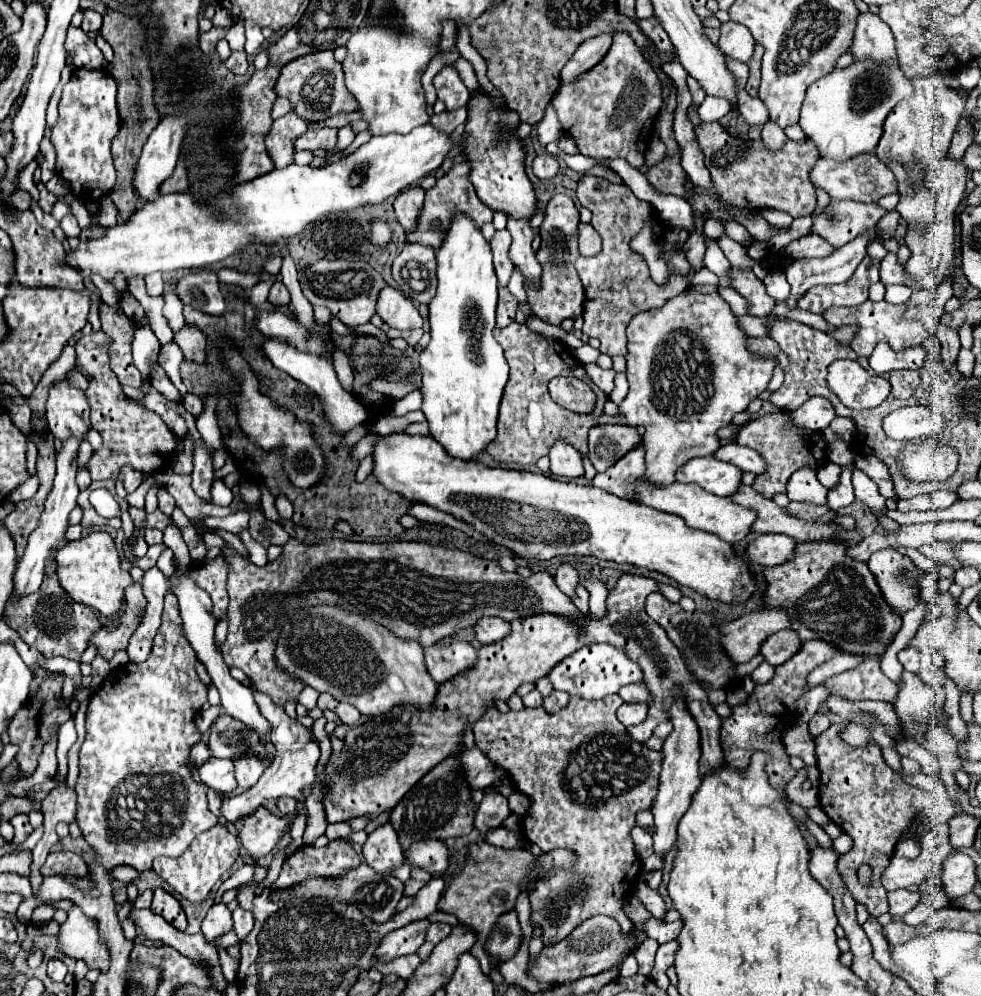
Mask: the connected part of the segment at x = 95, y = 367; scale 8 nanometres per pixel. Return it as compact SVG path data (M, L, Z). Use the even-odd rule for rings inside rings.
M103 331L85 335L77 341L77 365L81 365L87 373L91 373L89 389L85 391L87 403L91 407L91 425L99 435L103 437L103 443L97 451L93 451L91 459L85 463L85 469L91 473L93 481L99 479L117 479L119 469L123 465L131 465L133 469L141 473L155 473L165 463L169 463L169 455L175 451L179 437L161 421L157 413L145 411L133 401L125 401L125 393L121 389L121 383L111 373L107 351L101 351L103 343ZM95 345L95 349L91 349Z

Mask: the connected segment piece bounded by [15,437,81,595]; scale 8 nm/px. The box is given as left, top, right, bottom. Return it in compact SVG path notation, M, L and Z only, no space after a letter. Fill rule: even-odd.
M71 437L71 441L63 441L61 449L57 451L57 475L55 475L55 485L45 501L45 511L41 515L41 521L37 525L37 529L31 533L27 549L23 559L17 563L17 571L15 571L15 591L17 595L27 595L27 593L35 593L45 577L45 559L49 557L51 549L59 547L65 539L65 531L67 531L67 517L69 513L75 509L75 499L79 495L79 487L75 483L75 473L77 473L77 453L79 453L79 445L81 441L75 441L75 437Z

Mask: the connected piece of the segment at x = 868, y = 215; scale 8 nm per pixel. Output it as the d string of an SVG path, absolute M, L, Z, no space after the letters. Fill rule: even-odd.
M831 201L819 215L813 217L811 233L823 237L833 249L839 249L865 229L875 227L885 213L887 211L879 205Z

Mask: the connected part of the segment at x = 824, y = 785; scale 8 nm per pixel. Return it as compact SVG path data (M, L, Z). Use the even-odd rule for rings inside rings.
M831 725L827 731L823 731L819 735L819 739L815 741L817 745L817 767L821 771L821 777L819 777L819 805L821 809L829 815L829 819L833 823L837 823L851 839L853 839L853 849L849 853L845 853L843 857L839 857L837 861L837 871L839 875L843 877L847 889L851 891L853 899L857 903L861 903L869 915L877 917L881 913L887 913L887 891L883 889L881 885L881 873L883 869L887 867L891 855L893 855L893 849L899 841L899 837L903 835L903 831L913 823L915 815L919 813L921 805L923 805L923 797L925 797L925 791L919 789L919 787L913 787L913 785L907 785L883 759L881 755L881 749L879 745L869 745L869 747L863 747L863 749L851 749L851 745L847 745L845 741L839 739L839 727L841 725ZM861 865L869 865L871 867L871 883L869 885L863 885L857 877L857 871Z

